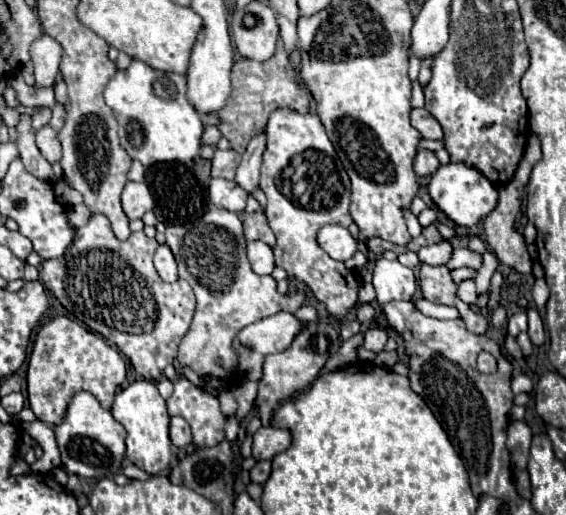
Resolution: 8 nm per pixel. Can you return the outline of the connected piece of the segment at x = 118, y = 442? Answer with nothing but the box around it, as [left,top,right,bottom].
[55,394,127,478]

